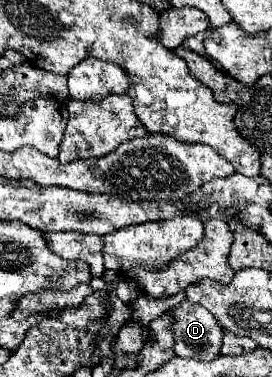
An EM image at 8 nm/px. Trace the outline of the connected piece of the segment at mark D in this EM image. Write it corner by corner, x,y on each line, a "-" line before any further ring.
181,301
169,311
173,317
173,339
177,357
193,357
199,361
213,361
221,355
223,327
217,319
201,305

